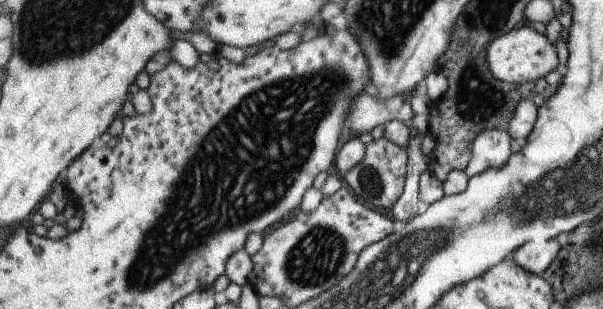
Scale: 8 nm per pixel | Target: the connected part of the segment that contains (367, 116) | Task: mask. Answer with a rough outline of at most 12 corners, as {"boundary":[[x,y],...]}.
{"boundary":[[364,92],[353,104],[342,144],[388,121],[413,122],[408,97],[378,100]]}

